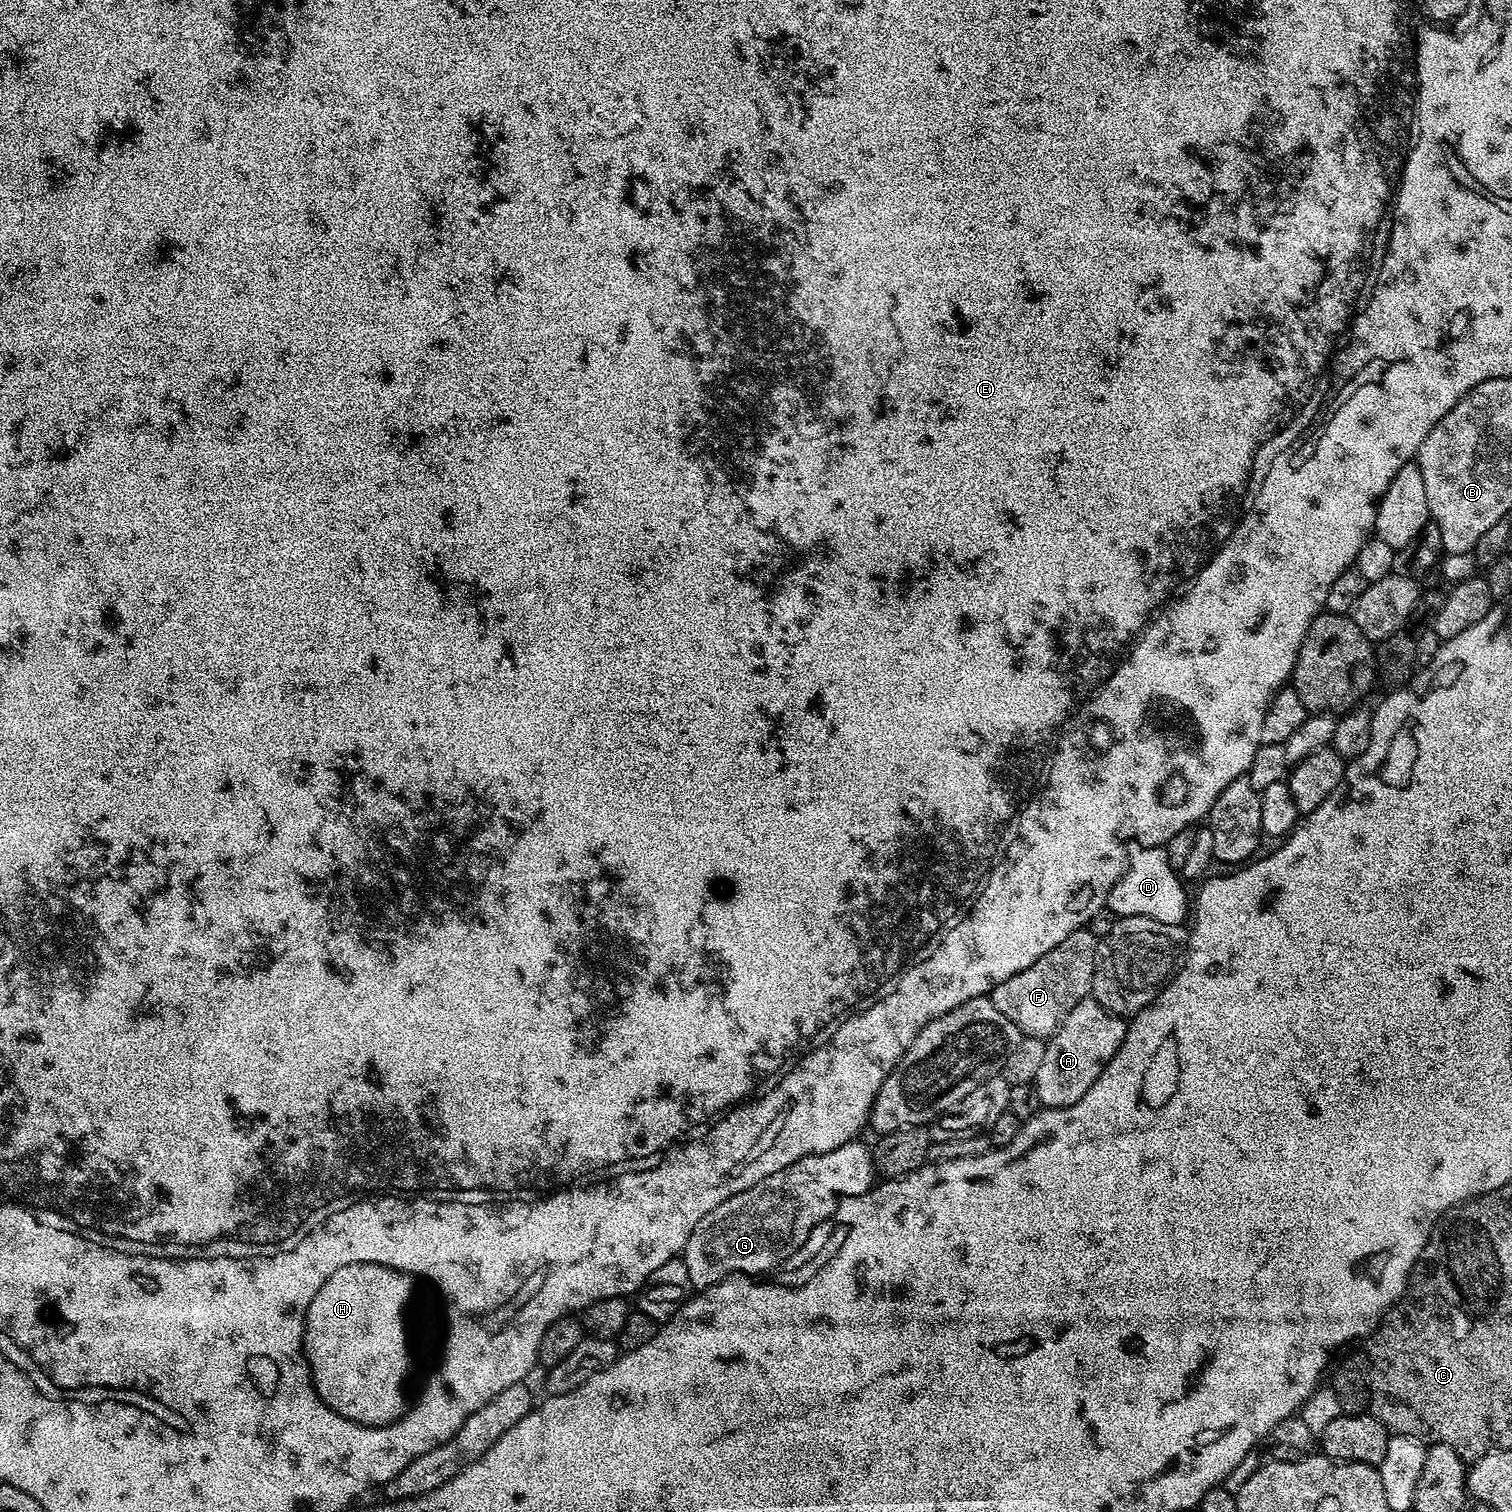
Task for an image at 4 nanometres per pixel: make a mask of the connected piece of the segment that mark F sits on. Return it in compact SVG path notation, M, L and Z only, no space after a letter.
M1087 927L1074 930L1070 938L1058 942L1054 950L1042 954L1034 966L1018 970L1014 978L1006 978L990 993L994 1006L1001 1014L1006 1014L1014 1026L1018 1026L1021 1037L1033 1036L1039 1040L1050 1038L1066 1014L1078 1006L1078 1002L1089 999L1094 978L1094 958L1097 937Z

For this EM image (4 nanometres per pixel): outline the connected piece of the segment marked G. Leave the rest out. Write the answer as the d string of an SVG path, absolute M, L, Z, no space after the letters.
M855 1139L846 1146L838 1146L838 1150L802 1158L778 1170L778 1174L762 1178L762 1182L750 1186L750 1190L742 1190L742 1194L726 1198L722 1206L714 1206L714 1210L710 1210L710 1214L706 1214L706 1218L694 1226L682 1253L686 1270L690 1270L693 1289L709 1288L720 1280L737 1274L771 1273L803 1246L806 1238L810 1238L814 1226L830 1218L830 1214L834 1214L834 1210L847 1196L857 1196L873 1187L872 1176L877 1175L877 1170L872 1164L872 1148L860 1143L859 1139Z

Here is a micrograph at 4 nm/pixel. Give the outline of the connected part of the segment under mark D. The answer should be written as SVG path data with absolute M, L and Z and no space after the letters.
M1163 846L1159 848L1140 848L1131 853L1128 868L1114 882L1114 886L1108 895L1107 907L1115 914L1121 916L1141 916L1142 918L1154 918L1154 922L1166 922L1167 924L1184 924L1190 916L1190 892L1186 889L1185 881L1177 869L1170 866L1170 858L1166 858L1166 850Z

